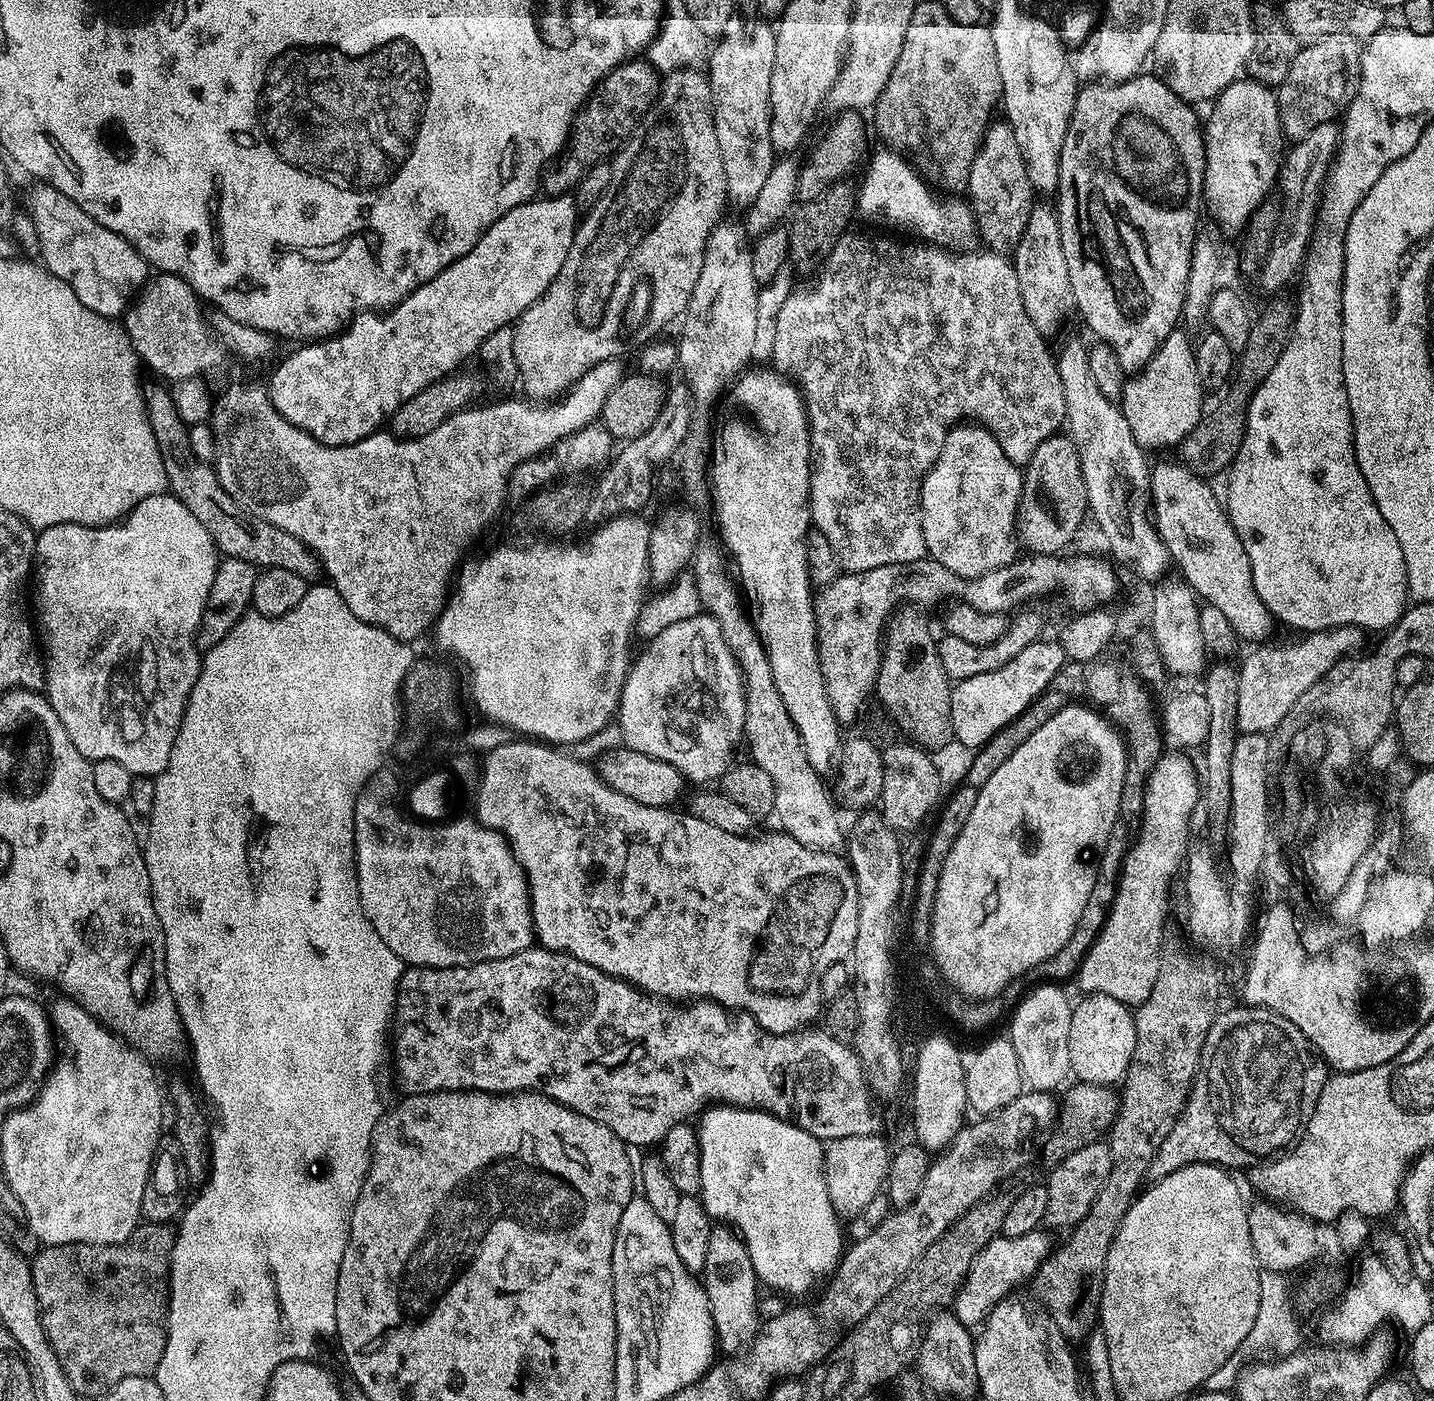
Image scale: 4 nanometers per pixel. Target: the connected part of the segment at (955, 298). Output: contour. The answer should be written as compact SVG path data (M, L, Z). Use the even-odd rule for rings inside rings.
M845 231L840 241L832 247L832 253L815 277L816 285L813 288L797 287L788 295L786 302L782 302L770 359L775 371L794 378L804 397L804 409L808 412L808 433L812 436L812 477L808 491L810 520L815 531L821 532L826 542L830 542L834 548L834 554L845 573L865 572L887 564L911 566L928 556L920 517L920 487L942 454L949 432L961 422L969 418L979 422L1000 443L1010 462L1024 466L1034 450L1046 442L1046 438L1061 431L1066 420L1066 394L1062 390L1062 378L1056 369L1054 354L1044 345L1045 335L1034 326L1030 314L1026 314L1016 265L1007 255L983 250L955 256L952 252L944 253L942 249L935 248L932 242L911 244L908 240L863 236L860 232L852 231Z

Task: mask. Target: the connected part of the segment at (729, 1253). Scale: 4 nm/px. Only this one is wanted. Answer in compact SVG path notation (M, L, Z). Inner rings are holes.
M713 1227L710 1234L702 1283L706 1298L710 1302L712 1328L716 1331L719 1351L736 1354L747 1348L756 1337L762 1327L762 1315L760 1316L760 1296L756 1293L756 1271L750 1262L748 1247L731 1227L724 1227Z

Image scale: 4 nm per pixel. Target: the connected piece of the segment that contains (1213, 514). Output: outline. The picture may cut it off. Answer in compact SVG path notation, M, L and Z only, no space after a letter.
M1175 462L1176 464L1160 464L1151 469L1150 472L1150 512L1154 517L1154 523L1156 526L1157 532L1160 533L1160 537L1162 538L1162 542L1166 547L1168 547L1169 555L1171 559L1180 566L1181 572L1184 574L1183 579L1186 581L1189 588L1192 589L1193 593L1204 604L1213 604L1214 606L1218 606L1218 610L1222 610L1222 614L1226 614L1226 618L1230 622L1230 626L1233 630L1236 631L1237 637L1241 641L1244 640L1252 640L1251 642L1264 642L1269 639L1268 636L1272 632L1272 624L1274 625L1274 617L1269 610L1269 608L1262 602L1262 598L1258 598L1258 594L1254 590L1254 584L1252 582L1252 575L1250 574L1250 558L1246 558L1246 550L1242 546L1242 542L1240 541L1240 537L1237 536L1236 531L1234 530L1234 526L1232 525L1232 521L1228 518L1228 513L1226 511L1225 505L1222 503L1221 497L1220 500L1218 497L1212 493L1212 488L1207 479L1201 478L1196 475L1195 472L1189 470L1183 463Z

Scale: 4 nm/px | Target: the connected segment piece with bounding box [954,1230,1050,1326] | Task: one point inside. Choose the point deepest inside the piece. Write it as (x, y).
(1006, 1260)

